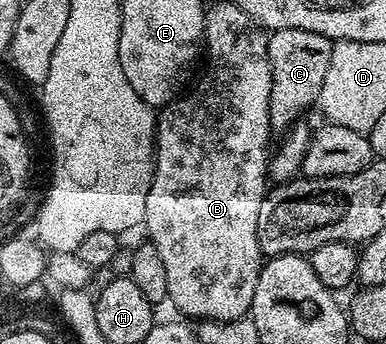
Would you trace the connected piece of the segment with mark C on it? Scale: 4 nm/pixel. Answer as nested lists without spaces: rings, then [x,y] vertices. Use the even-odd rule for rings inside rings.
[[[279,29],[269,35],[267,53],[271,65],[271,101],[269,125],[274,132],[284,133],[302,118],[309,106],[321,98],[323,81],[331,65],[334,40],[307,29]]]

